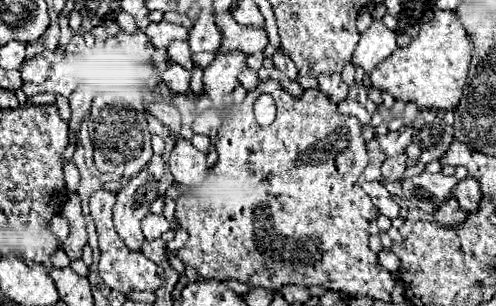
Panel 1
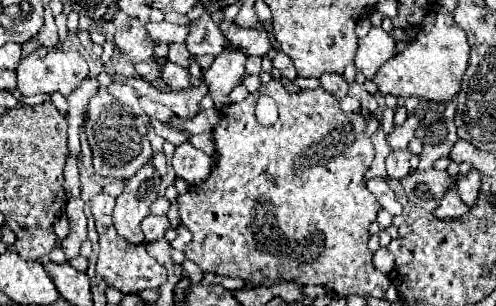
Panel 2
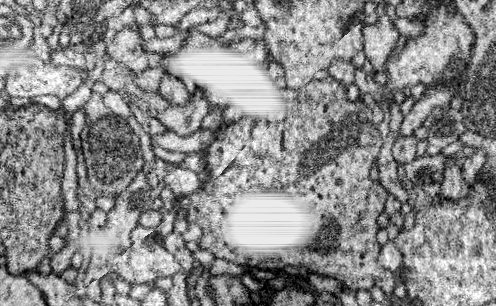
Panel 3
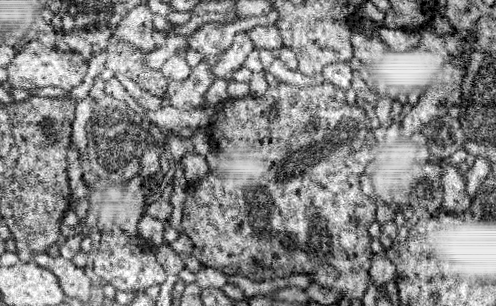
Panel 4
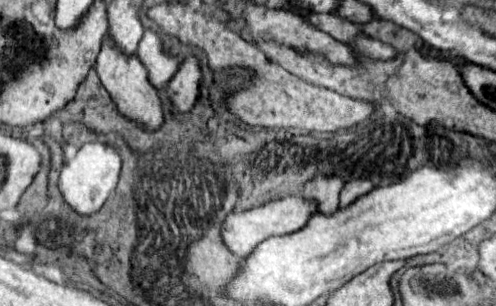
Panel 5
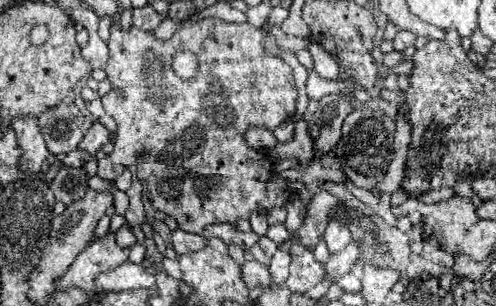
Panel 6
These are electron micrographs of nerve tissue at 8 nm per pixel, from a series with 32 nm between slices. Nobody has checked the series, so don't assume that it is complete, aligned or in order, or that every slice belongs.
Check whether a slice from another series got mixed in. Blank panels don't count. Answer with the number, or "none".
5

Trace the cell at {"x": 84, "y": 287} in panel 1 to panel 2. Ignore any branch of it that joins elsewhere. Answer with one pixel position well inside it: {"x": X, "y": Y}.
{"x": 75, "y": 286}

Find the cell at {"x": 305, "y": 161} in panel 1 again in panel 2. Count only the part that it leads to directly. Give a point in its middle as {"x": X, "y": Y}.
{"x": 287, "y": 203}

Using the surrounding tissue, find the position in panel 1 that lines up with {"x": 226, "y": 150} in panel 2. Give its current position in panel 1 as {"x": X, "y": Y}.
{"x": 224, "y": 152}

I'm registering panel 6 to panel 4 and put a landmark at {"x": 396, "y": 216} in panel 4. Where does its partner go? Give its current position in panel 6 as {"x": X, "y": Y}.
{"x": 81, "y": 102}

